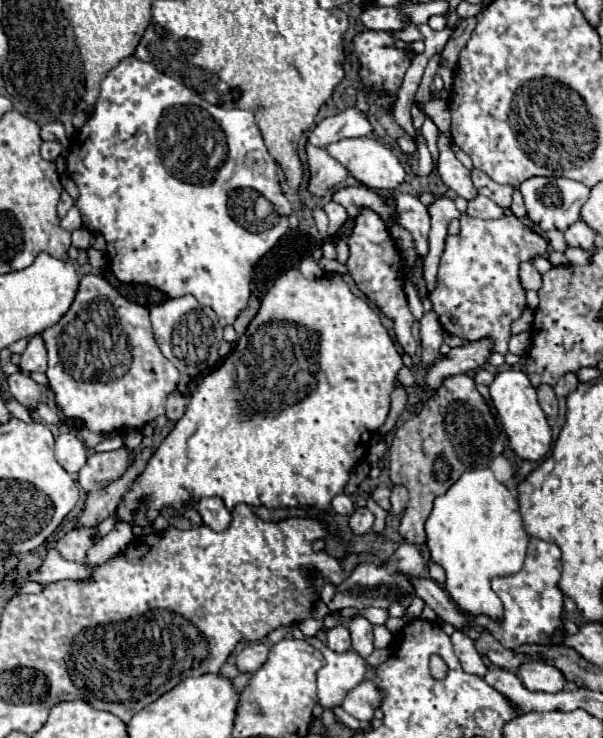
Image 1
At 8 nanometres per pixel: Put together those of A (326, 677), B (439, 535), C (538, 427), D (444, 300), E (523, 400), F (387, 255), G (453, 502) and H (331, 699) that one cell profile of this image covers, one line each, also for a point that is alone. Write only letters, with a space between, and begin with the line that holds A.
A H
B G
C E
D
F

